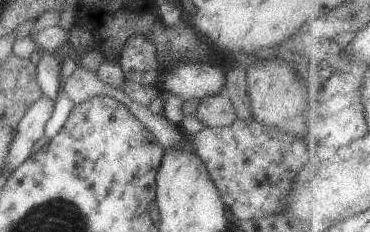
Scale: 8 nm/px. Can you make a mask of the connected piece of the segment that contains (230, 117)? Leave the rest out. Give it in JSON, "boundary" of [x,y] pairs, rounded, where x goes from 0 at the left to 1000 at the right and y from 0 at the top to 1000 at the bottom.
{"boundary":[[[608,405],[541,427],[527,491],[554,552],[597,552],[630,534],[649,500],[638,487],[624,427]]]}

